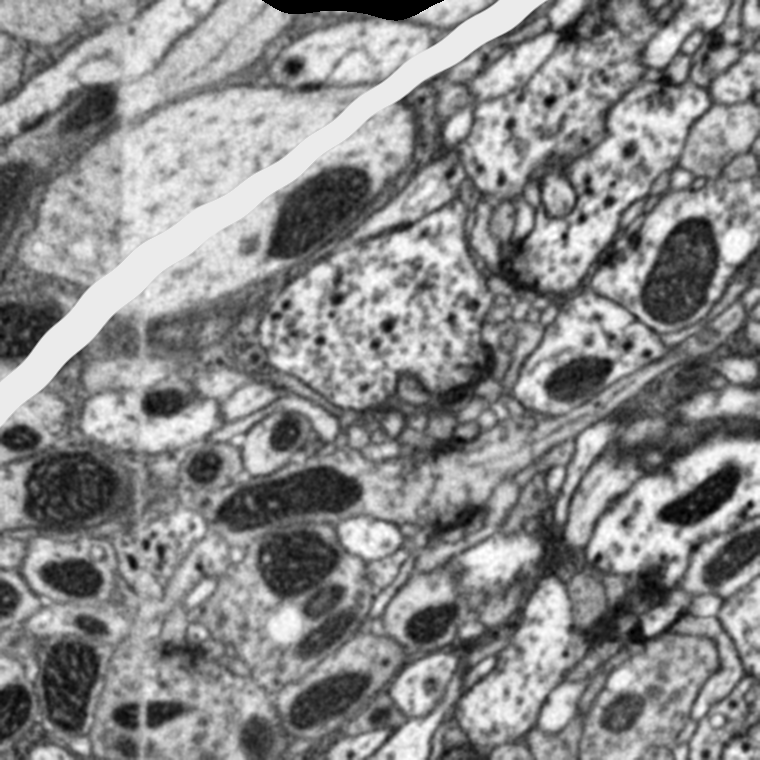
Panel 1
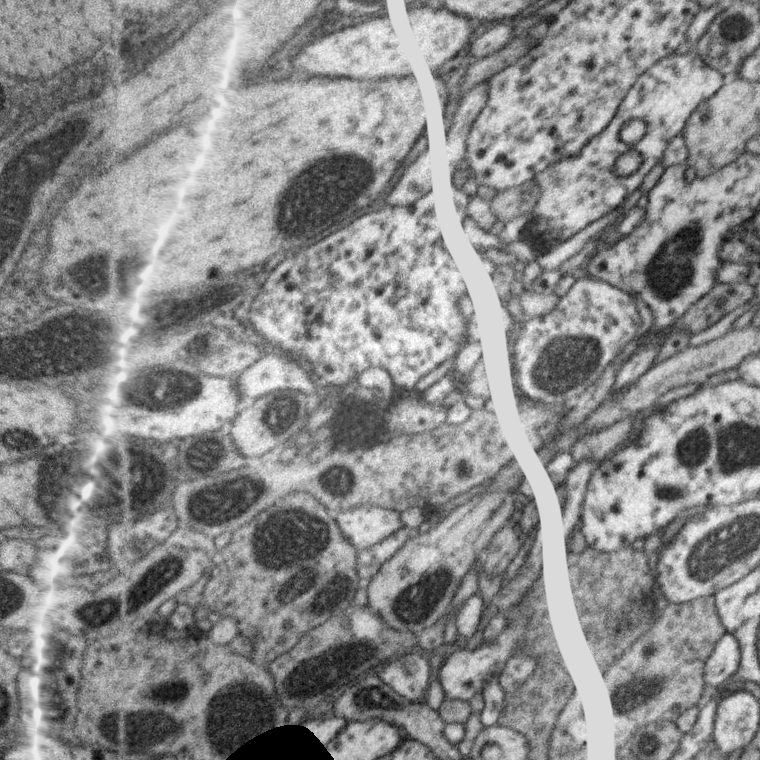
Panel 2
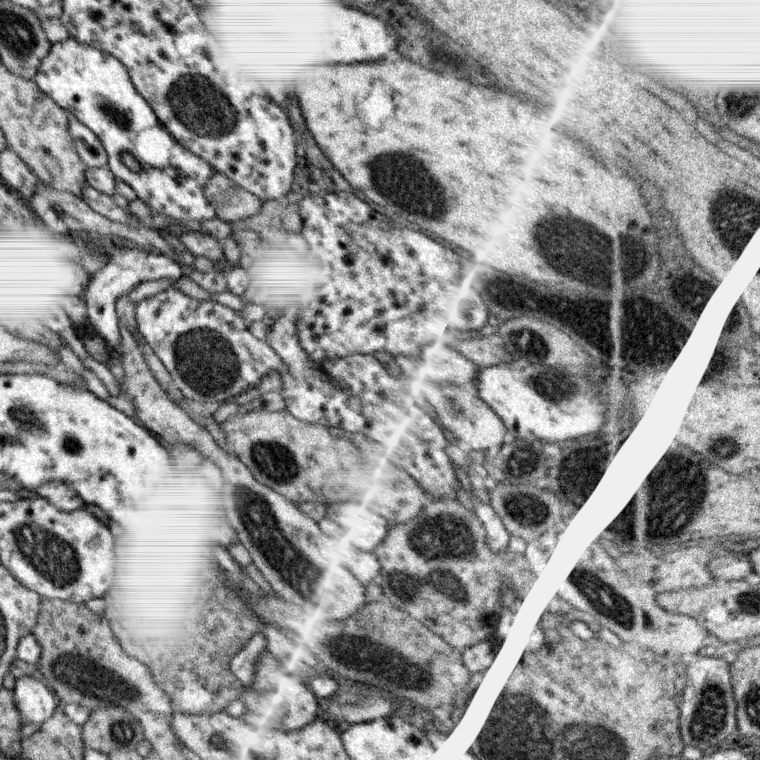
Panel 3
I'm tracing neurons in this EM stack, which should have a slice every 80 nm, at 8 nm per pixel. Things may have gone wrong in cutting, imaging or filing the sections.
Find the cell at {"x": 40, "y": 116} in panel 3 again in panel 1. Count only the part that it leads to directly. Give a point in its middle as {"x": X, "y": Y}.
{"x": 726, "y": 132}

